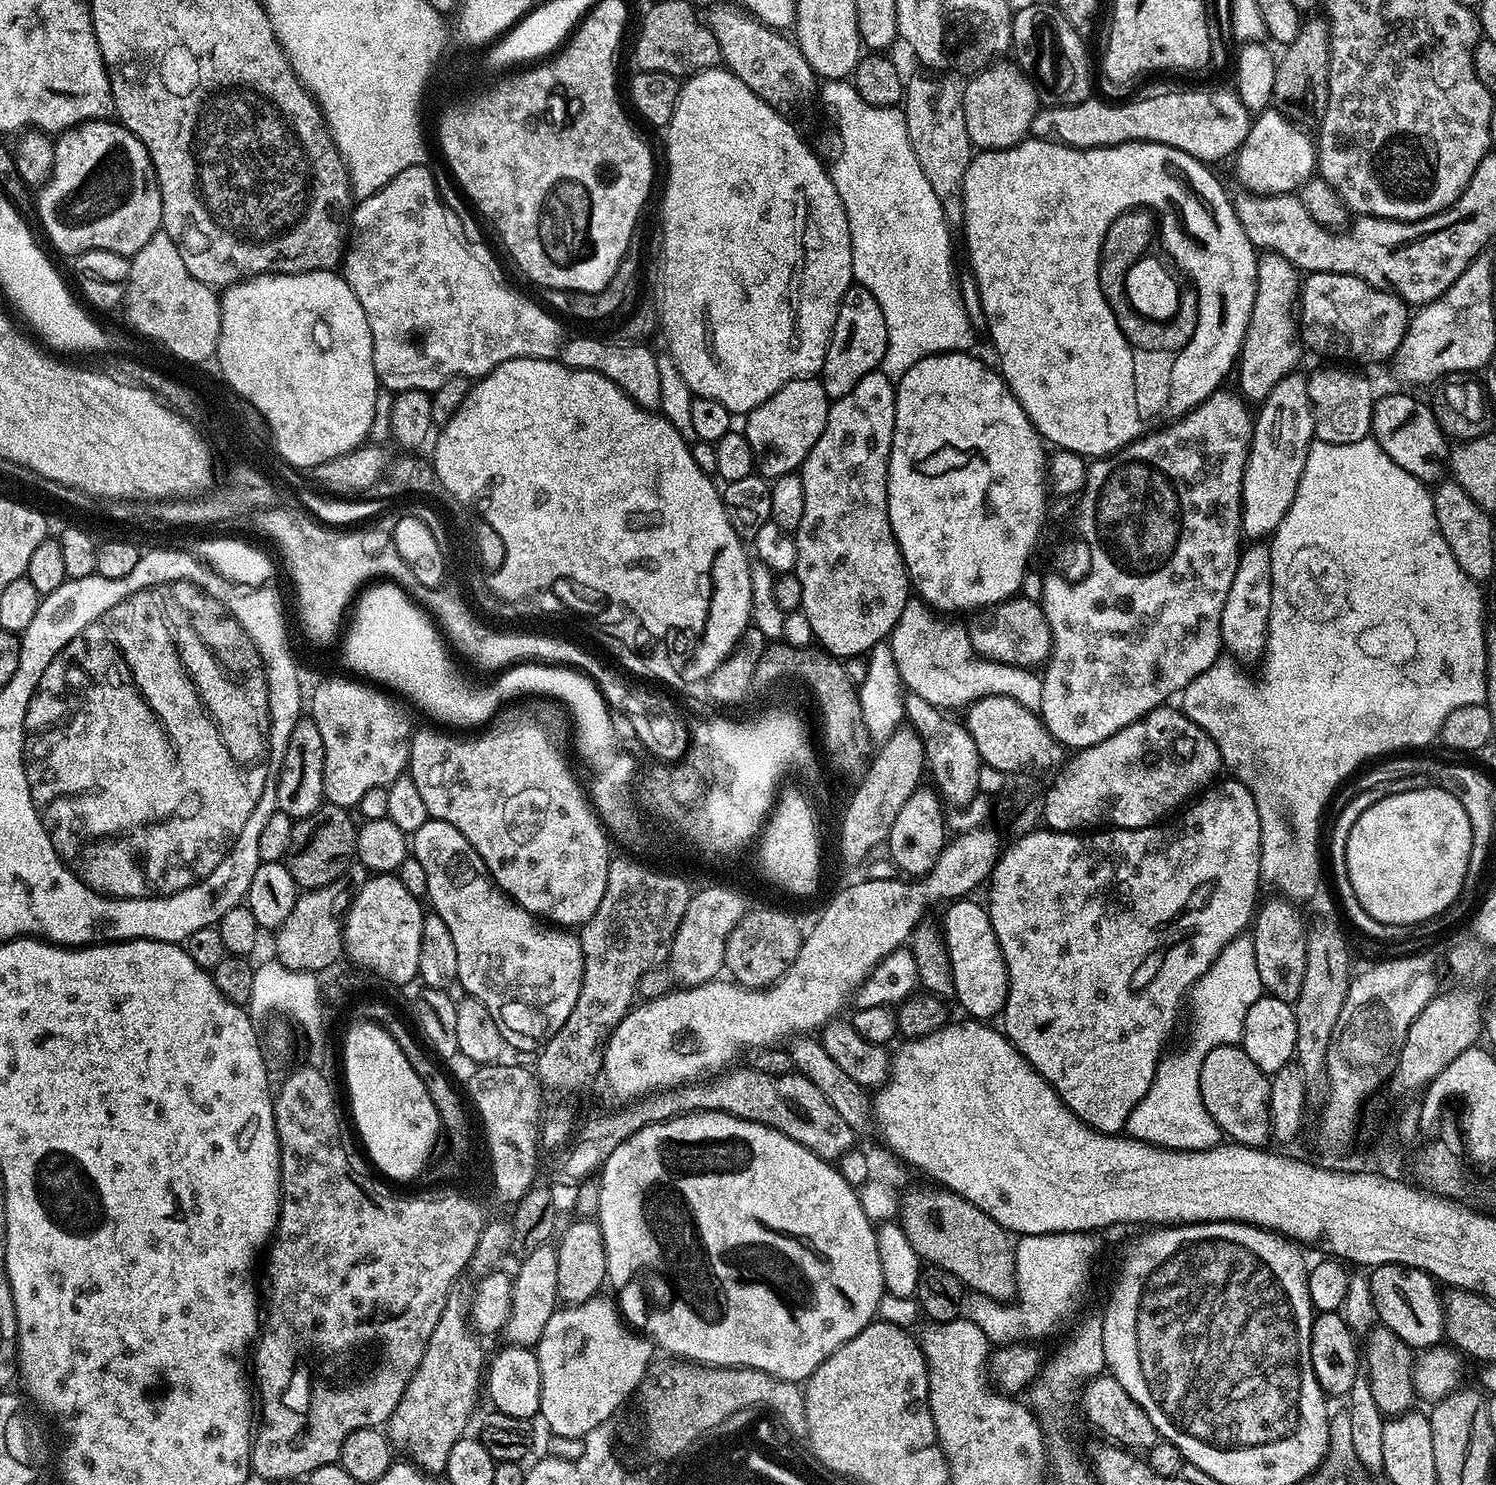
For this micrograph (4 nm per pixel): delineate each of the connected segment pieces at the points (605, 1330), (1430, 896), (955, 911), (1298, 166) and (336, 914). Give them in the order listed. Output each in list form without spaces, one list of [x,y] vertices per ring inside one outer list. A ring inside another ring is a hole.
[[[597,1294],[592,1299],[582,1302],[581,1304],[570,1304],[567,1306],[557,1307],[554,1314],[550,1314],[550,1322],[546,1322],[546,1330],[542,1330],[542,1338],[536,1345],[534,1351],[538,1358],[538,1370],[542,1374],[542,1394],[540,1395],[540,1410],[538,1413],[539,1419],[544,1419],[548,1423],[548,1428],[556,1436],[561,1436],[564,1440],[579,1441],[588,1431],[598,1426],[600,1422],[606,1422],[607,1419],[615,1417],[619,1408],[624,1403],[628,1404],[633,1399],[633,1392],[642,1382],[643,1376],[647,1372],[648,1364],[651,1363],[654,1357],[654,1345],[647,1335],[635,1336],[637,1334],[626,1323],[621,1315],[619,1307],[615,1303],[612,1304],[608,1300],[603,1300],[603,1295]]]
[[[1429,786],[1424,789],[1412,790],[1410,793],[1391,795],[1390,798],[1384,798],[1375,803],[1362,814],[1362,818],[1354,823],[1354,828],[1346,841],[1346,870],[1349,874],[1350,884],[1354,886],[1354,892],[1363,909],[1370,914],[1370,918],[1376,918],[1378,922],[1386,924],[1420,924],[1424,921],[1431,921],[1433,919],[1431,916],[1436,916],[1439,912],[1447,913],[1461,899],[1470,852],[1471,824],[1466,816],[1466,810],[1463,809],[1462,802],[1442,788]]]
[[[961,898],[951,901],[947,905],[948,914],[942,923],[942,932],[948,947],[949,958],[953,966],[954,990],[956,991],[955,1003],[960,1003],[968,1011],[971,1019],[981,1022],[991,1021],[991,1016],[999,1017],[1004,1010],[1004,1003],[1008,1001],[1008,967],[1000,949],[998,938],[994,934],[994,926],[988,917],[988,909],[976,898]]]
[[[1265,110],[1252,121],[1244,145],[1234,157],[1236,176],[1245,184],[1249,193],[1257,196],[1283,196],[1295,193],[1317,171],[1314,140],[1303,127],[1297,126],[1281,112]]]
[[[341,878],[321,888],[310,888],[301,891],[294,902],[286,920],[280,928],[275,929],[275,959],[292,972],[310,972],[319,974],[341,959],[344,950],[342,937],[342,917],[354,895],[348,889],[347,879]]]

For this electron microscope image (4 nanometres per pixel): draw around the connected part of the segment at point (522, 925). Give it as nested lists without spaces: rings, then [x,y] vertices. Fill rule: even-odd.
[[[431,818],[422,822],[420,829],[411,833],[410,852],[414,860],[416,856],[421,870],[424,871],[424,884],[428,887],[428,900],[432,903],[431,911],[440,916],[442,922],[446,922],[446,926],[450,926],[450,935],[454,938],[454,950],[458,953],[456,978],[461,980],[467,995],[482,1002],[482,1006],[486,1006],[486,1010],[490,1010],[490,1014],[495,1018],[501,1033],[507,1034],[509,1037],[511,1037],[510,1035],[521,1036],[522,1039],[536,1044],[535,1046],[543,1046],[550,1038],[554,1038],[554,1034],[558,1034],[558,1030],[562,1030],[562,1022],[566,1022],[566,1018],[570,1018],[570,1010],[574,1010],[574,1002],[578,1002],[578,990],[582,986],[584,959],[582,958],[579,935],[575,931],[565,930],[560,926],[549,926],[533,916],[532,913],[527,912],[520,904],[515,904],[488,875],[488,867],[482,862],[478,850],[474,850],[474,846],[470,846],[470,842],[466,842],[466,838],[462,838],[462,834],[458,834],[458,830],[454,830],[454,826],[450,826],[450,822]]]

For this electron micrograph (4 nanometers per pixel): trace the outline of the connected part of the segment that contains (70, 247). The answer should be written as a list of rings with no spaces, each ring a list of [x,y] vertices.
[[[112,118],[106,120],[88,120],[85,124],[78,124],[75,128],[67,128],[66,131],[59,133],[55,137],[53,148],[55,150],[55,162],[52,164],[52,170],[48,177],[39,187],[34,203],[37,211],[37,221],[40,220],[45,234],[58,251],[65,252],[68,258],[75,258],[81,252],[110,250],[114,254],[130,258],[138,250],[142,250],[142,246],[146,246],[146,242],[150,242],[150,238],[154,238],[156,232],[161,231],[162,198],[160,197],[160,187],[156,181],[156,171],[150,162],[150,154],[146,150],[146,146],[142,146],[142,142],[129,128],[124,127],[123,124]]]

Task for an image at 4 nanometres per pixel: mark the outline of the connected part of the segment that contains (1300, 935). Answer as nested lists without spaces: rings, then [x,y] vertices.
[[[1276,898],[1268,905],[1261,907],[1254,918],[1254,929],[1251,931],[1251,941],[1254,946],[1254,958],[1258,962],[1258,978],[1262,982],[1264,992],[1269,996],[1278,998],[1282,1002],[1294,1005],[1302,991],[1302,982],[1306,975],[1306,920],[1300,917],[1300,912],[1295,903],[1284,898]]]

